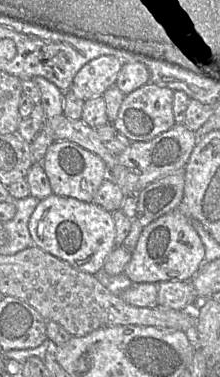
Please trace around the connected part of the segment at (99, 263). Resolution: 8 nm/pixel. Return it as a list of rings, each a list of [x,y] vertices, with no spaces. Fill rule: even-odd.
[[[54,193],[38,203],[30,217],[28,229],[36,247],[89,274],[101,270],[115,248],[113,213],[93,202]]]

